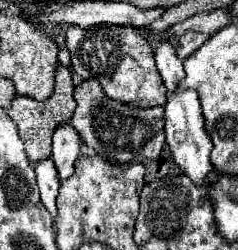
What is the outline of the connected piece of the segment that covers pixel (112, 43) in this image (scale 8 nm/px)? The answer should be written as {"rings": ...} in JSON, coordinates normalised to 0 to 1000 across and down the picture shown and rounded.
{"rings":[[[332,100],[282,108],[282,196],[298,212],[298,268],[340,316],[399,308],[441,380],[542,420],[651,428],[693,420],[693,332],[660,292],[643,244],[643,188],[592,116],[550,116],[525,100],[391,100],[382,116],[340,116]]]}

